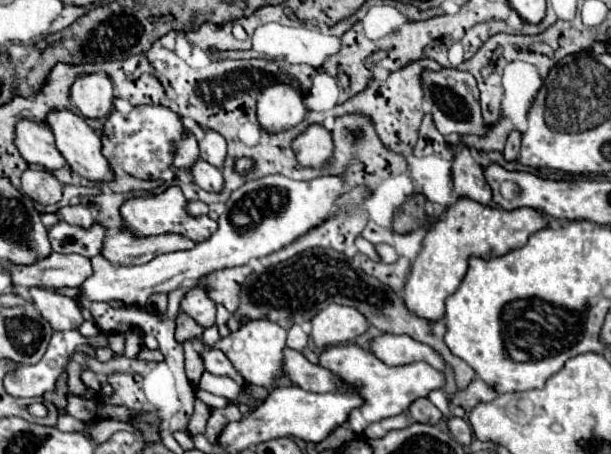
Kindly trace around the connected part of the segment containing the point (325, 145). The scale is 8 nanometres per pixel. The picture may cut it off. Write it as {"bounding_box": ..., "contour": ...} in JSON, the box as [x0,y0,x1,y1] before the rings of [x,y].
{"bounding_box":[293,125,333,167],"contour":[[[309,125],[307,131],[293,141],[293,151],[301,167],[323,167],[333,157],[331,133],[323,125]]]}

